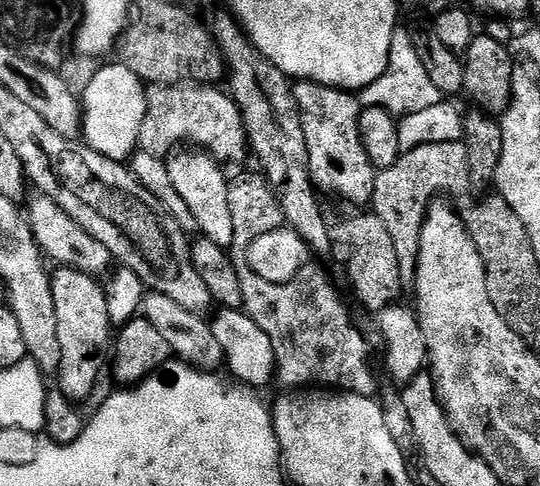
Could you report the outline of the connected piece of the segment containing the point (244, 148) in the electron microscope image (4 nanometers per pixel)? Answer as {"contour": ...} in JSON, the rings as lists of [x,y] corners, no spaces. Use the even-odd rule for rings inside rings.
{"contour":[[[190,82],[155,86],[147,93],[147,113],[141,123],[138,151],[166,157],[178,140],[202,150],[218,162],[249,156],[243,116],[234,100],[219,86],[196,86]]]}

